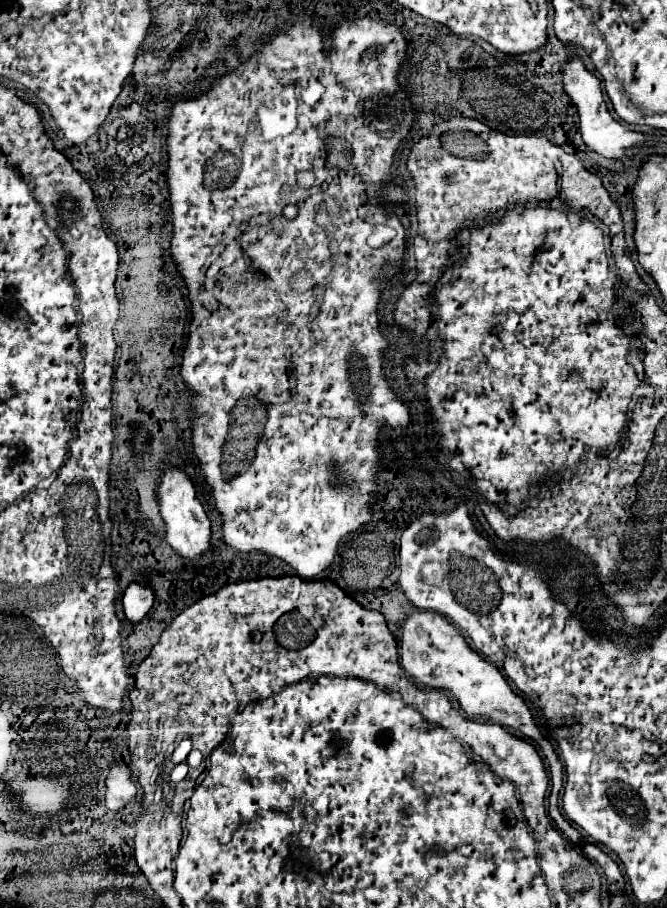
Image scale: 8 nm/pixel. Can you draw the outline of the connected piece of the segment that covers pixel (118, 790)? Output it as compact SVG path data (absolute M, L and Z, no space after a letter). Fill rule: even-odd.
M114 761L108 777L106 777L106 795L104 803L110 811L122 811L126 805L130 805L138 795L136 783L132 781L132 771L118 761Z

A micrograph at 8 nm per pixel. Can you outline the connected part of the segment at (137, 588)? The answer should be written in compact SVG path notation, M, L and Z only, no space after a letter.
M132 583L122 597L126 619L130 623L140 623L140 619L144 619L144 615L150 611L152 601L154 593L146 583Z

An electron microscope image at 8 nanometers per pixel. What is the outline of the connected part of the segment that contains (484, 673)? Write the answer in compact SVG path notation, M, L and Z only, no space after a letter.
M418 611L404 621L402 643L400 643L400 663L406 669L406 673L412 679L416 679L420 685L426 685L430 689L444 689L450 695L454 695L456 701L460 703L460 707L470 717L472 717L472 709L480 709L480 713L490 717L492 723L512 727L512 729L520 731L522 735L526 735L530 741L536 741L540 745L544 757L548 757L548 763L550 763L552 791L548 797L548 801L550 801L548 813L556 821L558 829L570 841L578 841L580 833L576 831L576 827L570 821L566 821L562 817L562 813L558 809L558 791L562 787L562 763L558 761L558 755L554 753L552 743L546 739L546 736L534 723L532 713L526 707L524 699L510 689L510 685L506 683L506 679L498 671L498 667L488 663L486 659L482 659L476 651L472 651L468 647L466 639L460 635L460 631L446 617L432 613L432 611Z

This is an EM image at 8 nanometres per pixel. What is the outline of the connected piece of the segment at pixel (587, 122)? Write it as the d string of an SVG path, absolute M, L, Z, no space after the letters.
M572 59L564 65L564 71L562 71L562 77L564 77L564 89L566 93L572 97L574 105L578 107L578 113L580 113L580 133L582 133L582 139L586 143L586 147L598 155L602 155L604 159L612 159L612 161L618 161L622 159L622 155L626 153L626 149L634 147L634 145L640 145L644 143L648 137L644 133L636 133L636 131L630 131L628 127L624 127L622 123L618 123L604 99L602 99L602 89L600 89L600 81L586 71L586 67L582 65L580 59Z

